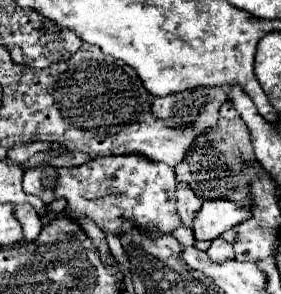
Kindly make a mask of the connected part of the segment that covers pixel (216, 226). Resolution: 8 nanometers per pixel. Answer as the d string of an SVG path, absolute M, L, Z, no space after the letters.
M224 198L202 200L202 208L194 216L194 238L196 240L214 240L228 228L248 220L250 208L240 206L238 202Z

